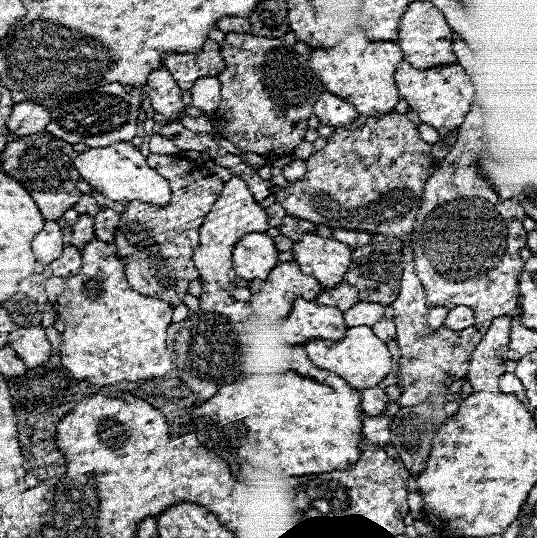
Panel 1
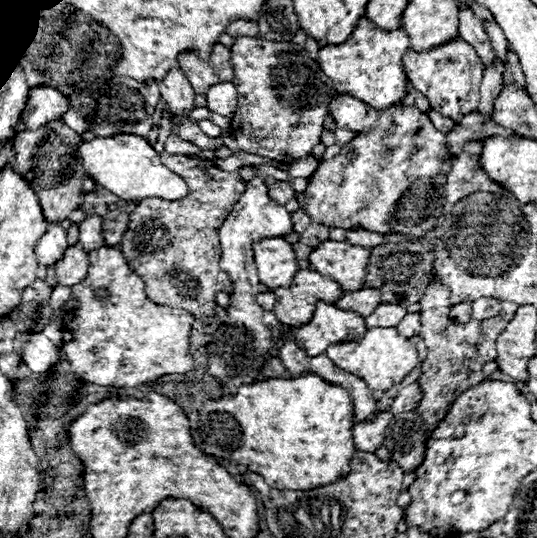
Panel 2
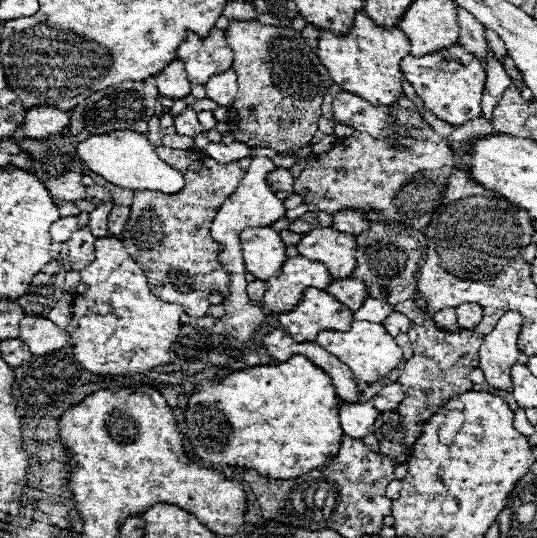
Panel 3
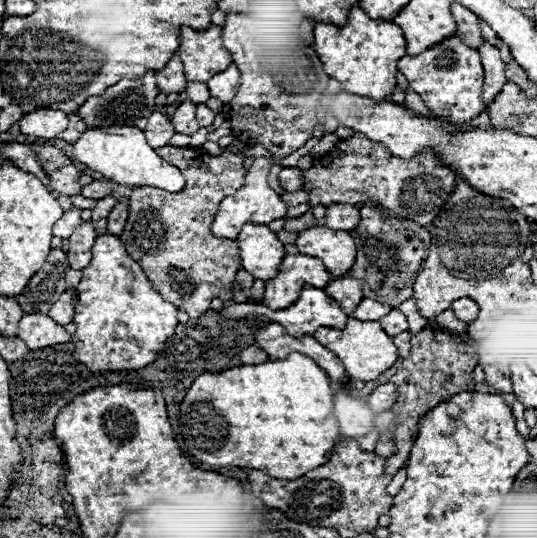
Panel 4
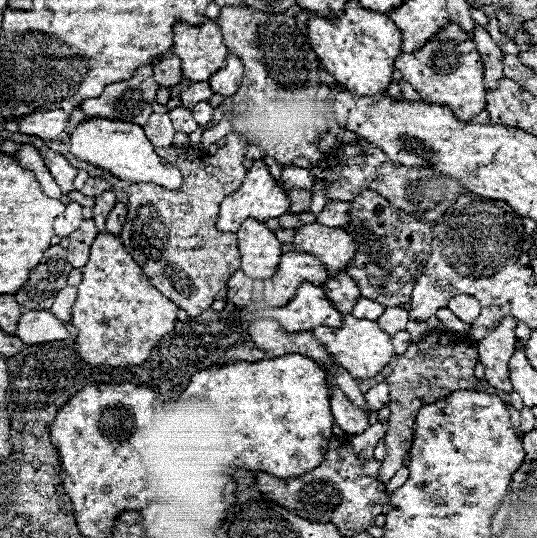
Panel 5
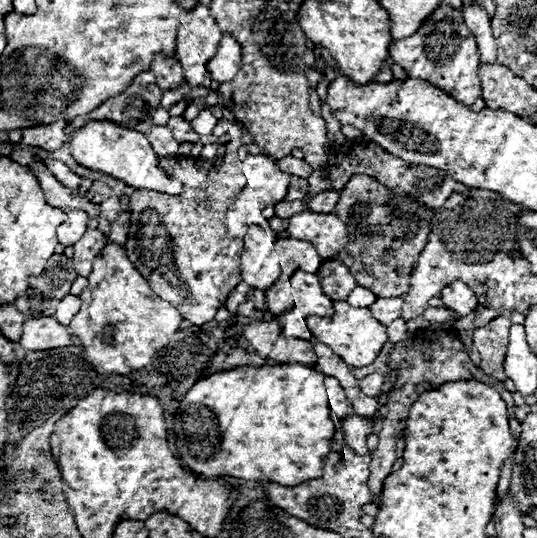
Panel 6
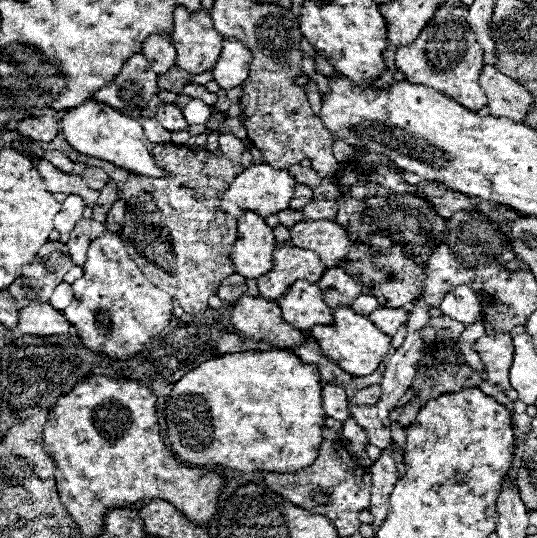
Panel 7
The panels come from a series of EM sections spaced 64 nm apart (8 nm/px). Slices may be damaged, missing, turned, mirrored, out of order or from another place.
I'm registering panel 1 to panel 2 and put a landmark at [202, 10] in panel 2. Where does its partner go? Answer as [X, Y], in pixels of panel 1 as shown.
[189, 3]

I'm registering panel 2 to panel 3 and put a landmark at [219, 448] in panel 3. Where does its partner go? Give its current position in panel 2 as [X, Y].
[228, 448]

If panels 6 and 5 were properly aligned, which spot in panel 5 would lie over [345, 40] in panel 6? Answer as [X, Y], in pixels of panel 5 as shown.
[349, 50]

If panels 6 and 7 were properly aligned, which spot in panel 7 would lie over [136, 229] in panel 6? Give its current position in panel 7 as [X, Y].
[132, 219]

